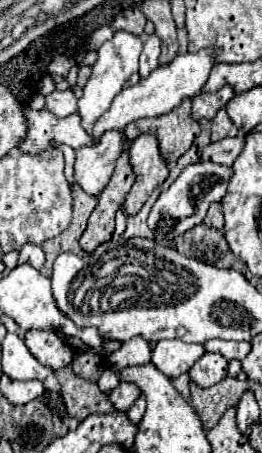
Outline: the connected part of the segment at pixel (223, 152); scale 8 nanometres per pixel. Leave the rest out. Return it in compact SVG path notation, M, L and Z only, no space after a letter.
M237 135L233 139L225 137L217 143L209 143L203 151L201 151L201 161L213 161L217 165L223 167L231 167L233 161L237 159L237 155L241 153L243 147L243 135Z

